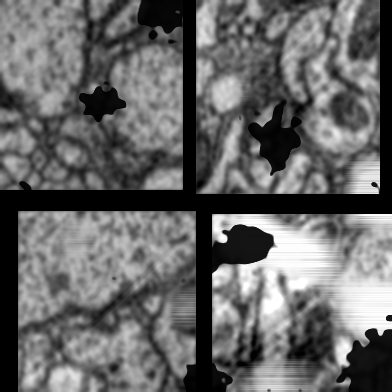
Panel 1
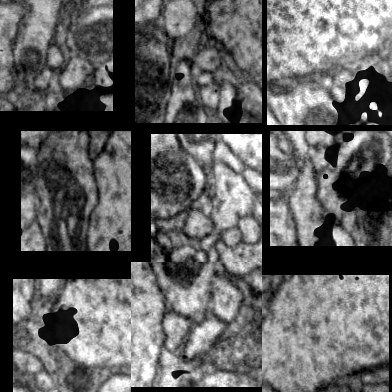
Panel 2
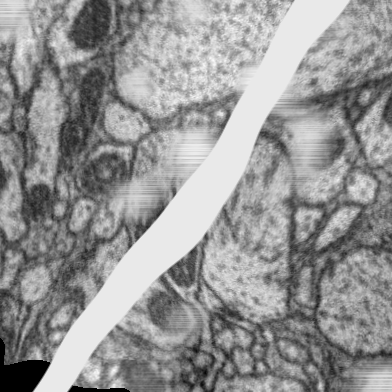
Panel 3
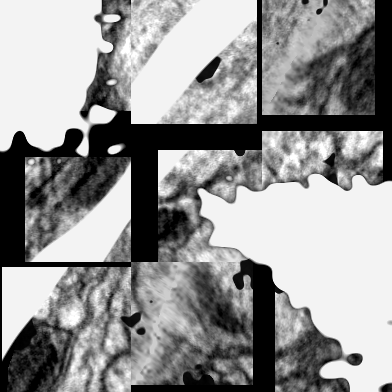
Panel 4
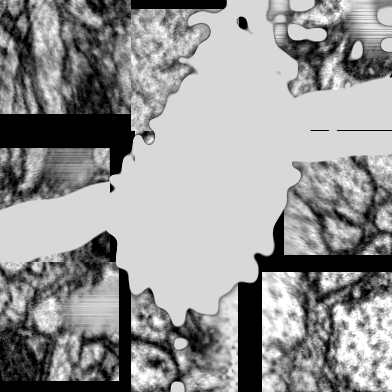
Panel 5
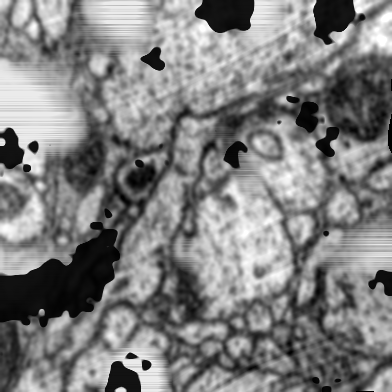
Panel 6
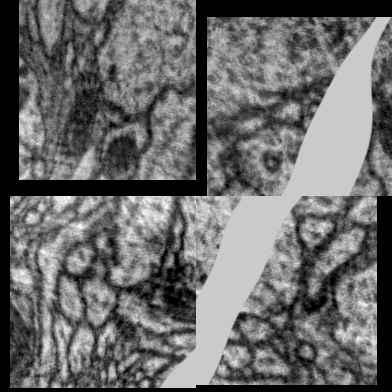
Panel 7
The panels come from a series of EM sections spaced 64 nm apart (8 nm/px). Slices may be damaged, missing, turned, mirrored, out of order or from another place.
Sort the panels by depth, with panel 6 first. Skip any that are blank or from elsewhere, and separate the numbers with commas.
6, 7, 4, 5, 1, 3, 2

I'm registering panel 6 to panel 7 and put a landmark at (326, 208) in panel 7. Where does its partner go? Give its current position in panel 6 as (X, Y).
(307, 199)

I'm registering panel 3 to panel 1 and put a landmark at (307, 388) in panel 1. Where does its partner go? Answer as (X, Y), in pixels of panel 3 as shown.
(76, 158)

